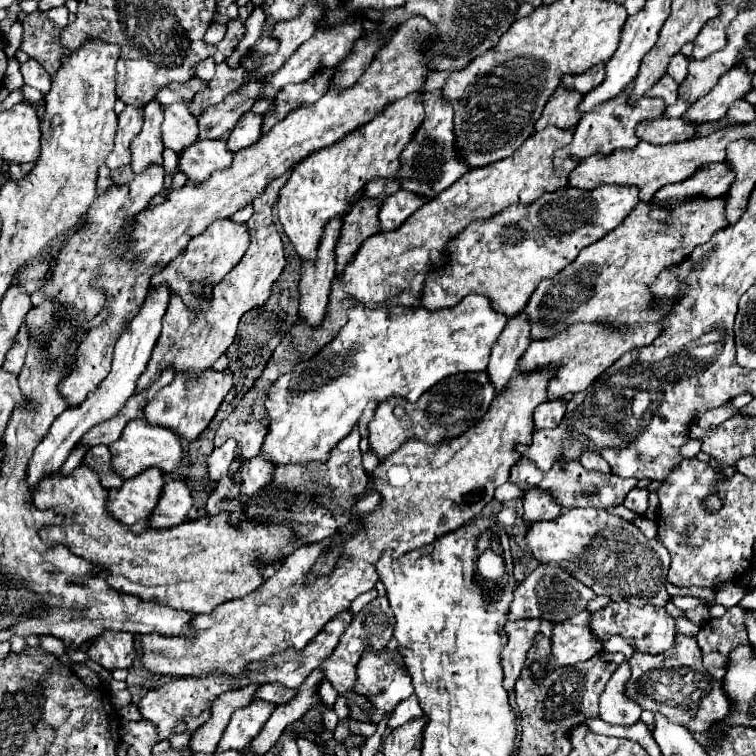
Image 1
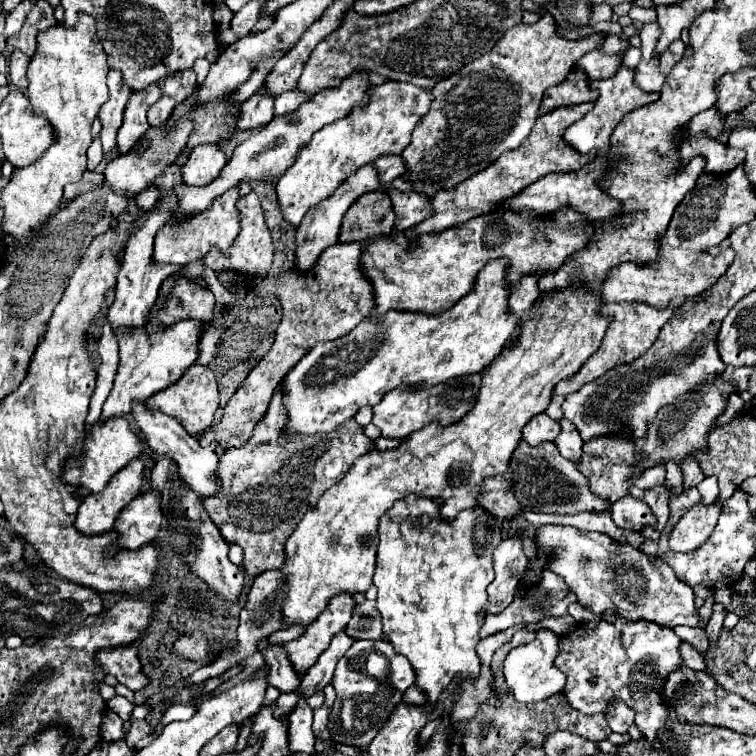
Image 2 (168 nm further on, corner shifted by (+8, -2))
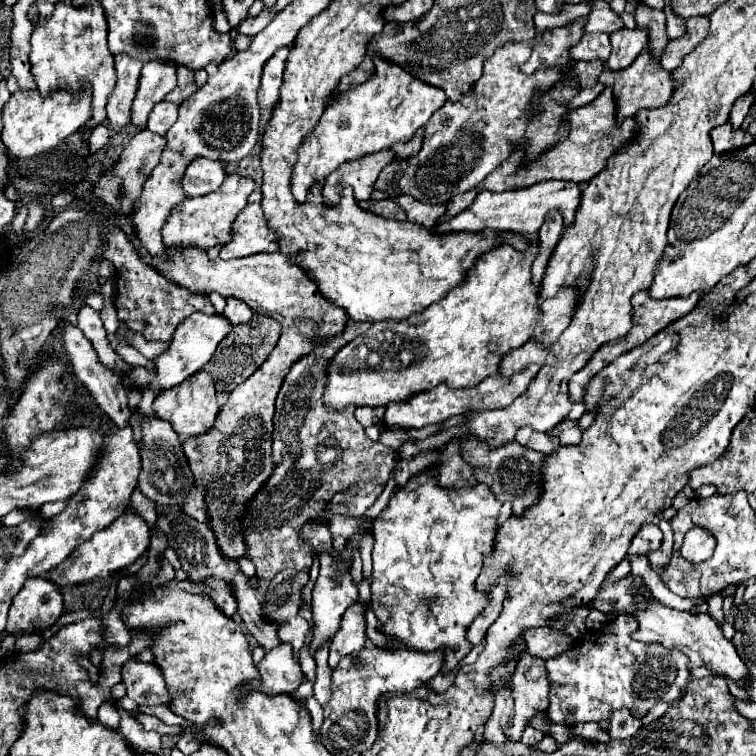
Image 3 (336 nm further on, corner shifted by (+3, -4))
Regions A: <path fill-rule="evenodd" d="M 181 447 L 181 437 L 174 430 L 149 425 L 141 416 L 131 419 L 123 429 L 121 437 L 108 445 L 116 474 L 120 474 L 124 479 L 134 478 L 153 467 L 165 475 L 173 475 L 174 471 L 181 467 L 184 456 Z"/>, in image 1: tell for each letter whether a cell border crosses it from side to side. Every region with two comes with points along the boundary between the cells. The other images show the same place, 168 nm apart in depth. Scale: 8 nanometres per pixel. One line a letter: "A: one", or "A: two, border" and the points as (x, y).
A: one

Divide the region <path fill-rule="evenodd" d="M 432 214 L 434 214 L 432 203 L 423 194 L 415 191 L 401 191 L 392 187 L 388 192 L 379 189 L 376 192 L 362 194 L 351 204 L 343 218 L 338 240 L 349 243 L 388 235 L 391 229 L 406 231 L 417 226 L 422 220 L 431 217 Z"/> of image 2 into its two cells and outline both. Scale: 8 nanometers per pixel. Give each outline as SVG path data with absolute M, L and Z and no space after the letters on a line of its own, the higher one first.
M391 187L388 195L396 215L394 229L409 230L434 214L430 199L423 194L415 191L401 191Z
M387 191L362 194L351 204L343 218L339 242L349 243L388 235L396 215Z

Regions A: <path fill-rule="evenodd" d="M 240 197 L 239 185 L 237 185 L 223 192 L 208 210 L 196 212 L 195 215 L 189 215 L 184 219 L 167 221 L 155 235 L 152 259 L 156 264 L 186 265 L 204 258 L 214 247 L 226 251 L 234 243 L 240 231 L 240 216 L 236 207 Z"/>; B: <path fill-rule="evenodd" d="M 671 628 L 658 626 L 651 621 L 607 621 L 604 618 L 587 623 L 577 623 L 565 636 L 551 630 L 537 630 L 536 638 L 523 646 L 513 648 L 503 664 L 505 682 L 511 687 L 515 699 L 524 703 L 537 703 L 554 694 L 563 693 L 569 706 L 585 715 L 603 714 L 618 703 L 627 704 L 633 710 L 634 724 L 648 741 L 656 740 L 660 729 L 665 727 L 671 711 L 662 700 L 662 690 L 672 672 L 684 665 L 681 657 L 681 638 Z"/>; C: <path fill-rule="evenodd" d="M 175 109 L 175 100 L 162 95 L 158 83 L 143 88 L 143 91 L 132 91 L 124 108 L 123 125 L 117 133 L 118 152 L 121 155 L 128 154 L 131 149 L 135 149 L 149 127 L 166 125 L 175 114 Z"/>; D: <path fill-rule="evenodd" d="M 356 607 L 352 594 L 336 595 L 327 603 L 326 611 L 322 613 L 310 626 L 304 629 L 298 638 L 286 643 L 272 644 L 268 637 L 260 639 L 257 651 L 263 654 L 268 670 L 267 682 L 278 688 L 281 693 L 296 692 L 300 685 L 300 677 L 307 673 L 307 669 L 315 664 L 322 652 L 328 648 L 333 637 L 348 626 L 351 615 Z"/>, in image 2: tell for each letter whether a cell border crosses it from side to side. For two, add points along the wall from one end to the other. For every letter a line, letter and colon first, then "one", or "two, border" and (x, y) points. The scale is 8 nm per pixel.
A: one
B: two, border (561, 637), (558, 644), (558, 653), (553, 659), (553, 664), (565, 677), (562, 692)
C: two, border (162, 95), (146, 111), (147, 123), (150, 126)
D: two, border (284, 643), (283, 647), (292, 667), (300, 676)

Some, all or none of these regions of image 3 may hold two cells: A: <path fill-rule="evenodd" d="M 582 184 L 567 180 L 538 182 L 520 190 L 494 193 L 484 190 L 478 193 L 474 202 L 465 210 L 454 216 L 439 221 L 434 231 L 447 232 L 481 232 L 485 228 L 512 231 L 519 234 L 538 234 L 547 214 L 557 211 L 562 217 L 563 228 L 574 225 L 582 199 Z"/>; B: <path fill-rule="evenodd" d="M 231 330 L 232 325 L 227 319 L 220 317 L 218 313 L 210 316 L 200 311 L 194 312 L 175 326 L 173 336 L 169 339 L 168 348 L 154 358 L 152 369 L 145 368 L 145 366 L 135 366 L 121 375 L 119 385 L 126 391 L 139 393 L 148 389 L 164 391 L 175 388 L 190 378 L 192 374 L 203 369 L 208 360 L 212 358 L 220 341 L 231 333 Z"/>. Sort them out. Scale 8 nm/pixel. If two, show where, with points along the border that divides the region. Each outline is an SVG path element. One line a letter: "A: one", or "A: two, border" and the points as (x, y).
A: one
B: one

